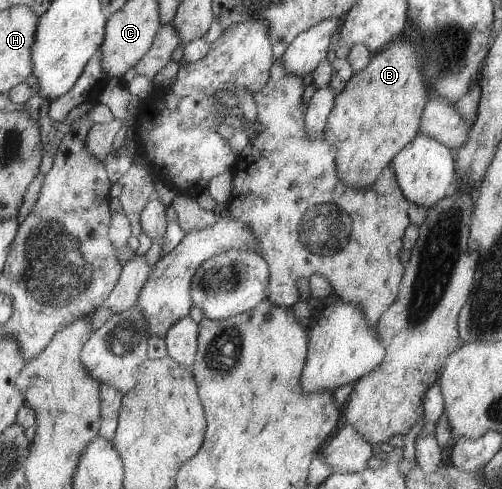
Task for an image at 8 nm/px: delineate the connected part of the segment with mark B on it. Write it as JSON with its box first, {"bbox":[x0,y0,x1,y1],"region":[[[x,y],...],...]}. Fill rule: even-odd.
{"bbox":[326,41,432,189],"region":[[[393,41],[387,48],[375,54],[369,65],[355,73],[347,87],[336,97],[328,119],[326,135],[336,138],[336,166],[339,177],[352,188],[365,189],[375,185],[380,175],[396,155],[420,134],[420,125],[425,106],[432,96],[421,69],[421,51],[413,49],[407,41]]]}

